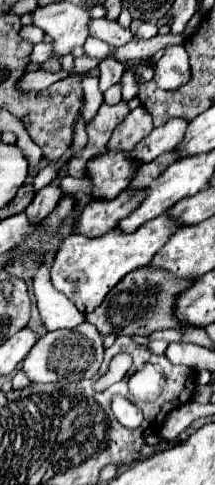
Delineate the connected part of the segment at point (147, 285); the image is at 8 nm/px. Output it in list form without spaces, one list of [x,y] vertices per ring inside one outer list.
[[[148,265],[144,269],[134,269],[120,281],[120,285],[116,285],[116,289],[112,289],[112,293],[108,293],[104,305],[88,313],[86,321],[96,325],[104,337],[108,333],[148,337],[156,329],[184,329],[186,325],[176,321],[176,309],[172,309],[172,301],[176,301],[176,293],[182,293],[192,285],[194,281],[172,281],[168,273],[160,273],[160,269],[148,269]]]

